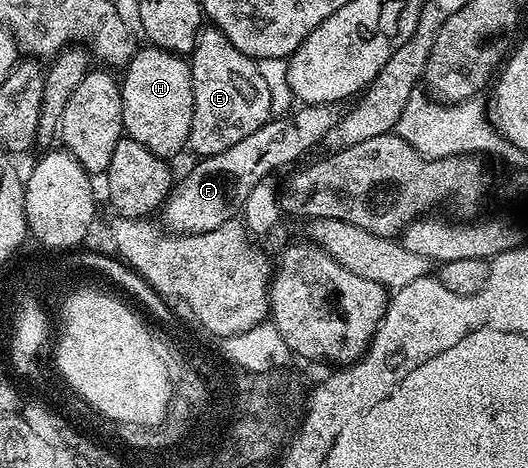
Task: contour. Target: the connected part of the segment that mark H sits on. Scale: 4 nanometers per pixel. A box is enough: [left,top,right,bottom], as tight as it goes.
[122,45,193,160]

